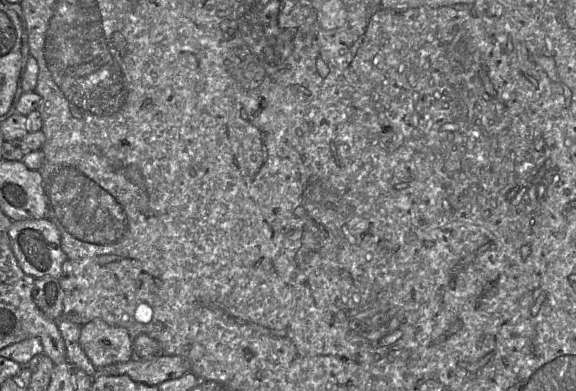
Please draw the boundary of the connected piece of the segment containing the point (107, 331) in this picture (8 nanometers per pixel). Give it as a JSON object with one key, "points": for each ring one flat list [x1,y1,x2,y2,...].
{"points":[[102,320,81,326,81,347,96,369,131,361,134,357,132,342,126,329]]}

